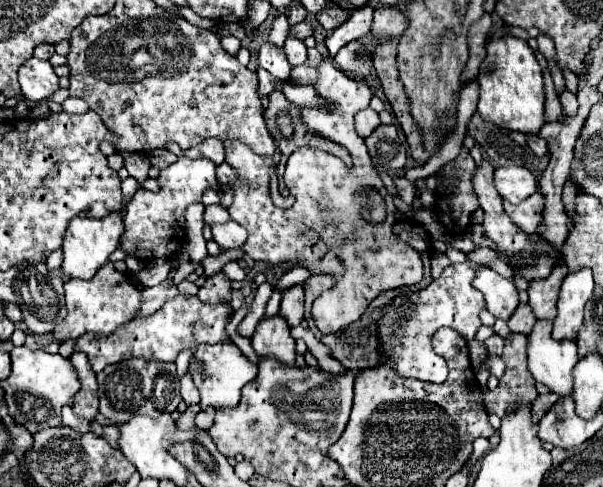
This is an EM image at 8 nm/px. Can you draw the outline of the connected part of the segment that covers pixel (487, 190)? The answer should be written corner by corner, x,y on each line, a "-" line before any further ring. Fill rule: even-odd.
482,160
482,164
476,166
476,172
472,176
472,184
474,184
474,194
478,198
478,204
480,208
484,210
484,230
486,230
486,236
490,240
494,240
510,258
510,264
516,266
514,274
520,274
524,276
526,280
536,280
536,278
546,278
550,274
550,270
554,268
554,264
558,262
558,258
562,258
550,244
546,244
546,240
542,240
538,234
526,234
522,232
512,220
510,216
504,212
502,208
502,198
500,194
496,192
494,188
494,182
492,182
492,176
494,176
494,168
488,160

